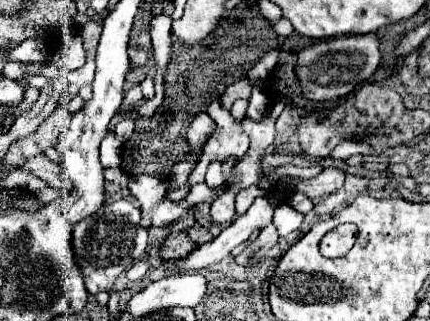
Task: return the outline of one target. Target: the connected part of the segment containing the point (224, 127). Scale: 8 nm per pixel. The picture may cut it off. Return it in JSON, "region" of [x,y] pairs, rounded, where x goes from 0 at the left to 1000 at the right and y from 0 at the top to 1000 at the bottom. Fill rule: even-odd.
{"region":[[[495,308],[486,327],[481,327],[481,358],[509,389],[509,408],[505,421],[495,421],[495,433],[481,445],[477,470],[472,470],[472,495],[467,508],[458,514],[458,526],[449,526],[444,539],[444,558],[440,558],[440,576],[453,576],[453,570],[467,570],[477,558],[477,533],[481,533],[481,514],[495,502],[495,495],[509,495],[509,502],[523,502],[528,489],[551,489],[560,495],[579,458],[579,433],[574,421],[565,414],[560,396],[551,396],[542,383],[542,364],[537,352],[514,327],[514,308]]]}

